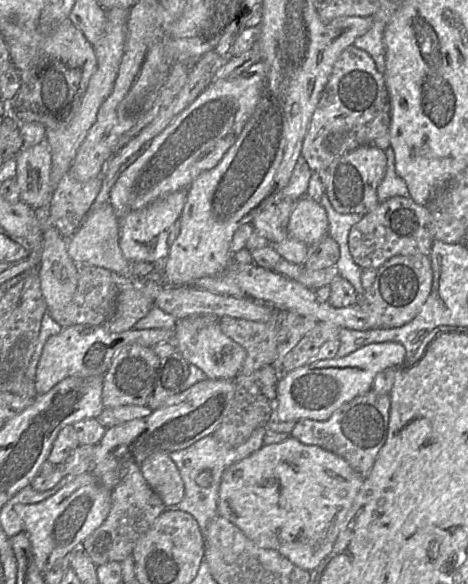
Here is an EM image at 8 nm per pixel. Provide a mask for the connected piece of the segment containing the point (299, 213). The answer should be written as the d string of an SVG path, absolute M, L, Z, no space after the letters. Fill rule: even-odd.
M306 196L300 198L291 212L287 232L308 247L316 244L329 232L326 210L319 202Z

